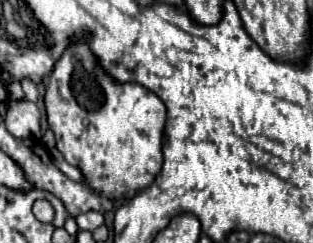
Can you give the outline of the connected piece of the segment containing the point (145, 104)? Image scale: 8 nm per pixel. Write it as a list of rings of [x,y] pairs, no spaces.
[[[75,43],[65,49],[61,59],[55,63],[53,73],[45,79],[45,107],[47,107],[47,121],[51,131],[55,133],[57,149],[63,153],[65,161],[77,167],[85,183],[113,199],[123,201],[131,199],[139,189],[153,183],[155,175],[161,171],[163,165],[163,127],[165,127],[165,105],[163,101],[151,93],[149,89],[137,83],[117,83],[113,81],[97,63],[93,53],[87,45]]]

